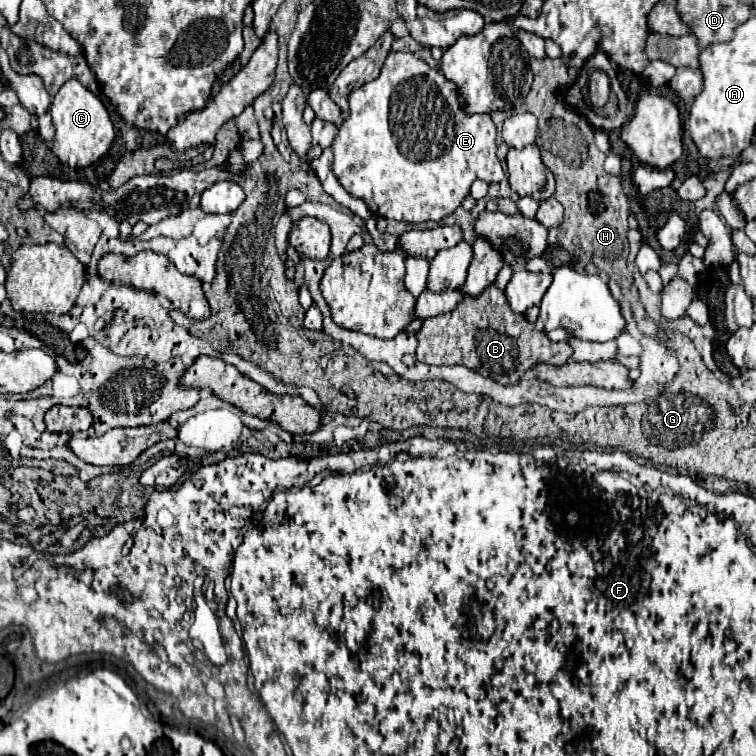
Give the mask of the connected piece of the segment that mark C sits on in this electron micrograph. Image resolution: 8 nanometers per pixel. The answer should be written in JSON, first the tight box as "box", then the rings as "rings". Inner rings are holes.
{"box":[51,80,115,168],"rings":[[[67,80],[59,88],[59,92],[53,96],[51,102],[51,116],[55,126],[55,140],[51,150],[59,158],[59,162],[67,164],[69,168],[91,166],[95,160],[105,156],[115,142],[115,128],[107,108],[79,80]]]}

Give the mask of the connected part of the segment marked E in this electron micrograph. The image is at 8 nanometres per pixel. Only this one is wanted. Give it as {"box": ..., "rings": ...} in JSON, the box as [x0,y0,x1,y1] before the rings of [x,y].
{"box":[333,52,505,222],"rings":[[[389,52],[377,80],[349,94],[351,114],[339,126],[333,142],[333,174],[341,186],[367,204],[375,216],[425,222],[441,220],[457,210],[475,180],[501,182],[505,174],[495,156],[497,128],[489,114],[465,116],[457,102],[457,88],[439,72],[429,68],[411,52]]]}

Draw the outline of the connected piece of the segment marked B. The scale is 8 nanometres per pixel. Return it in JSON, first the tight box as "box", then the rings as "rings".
{"box":[417,284,571,384],"rings":[[[495,284],[487,286],[481,296],[465,298],[455,310],[427,318],[417,336],[417,360],[423,364],[445,364],[473,368],[481,376],[493,378],[499,384],[515,384],[523,372],[531,370],[533,364],[565,364],[571,356],[569,344],[551,342],[543,332],[535,330],[523,314],[513,314],[507,304],[505,292]]]}

